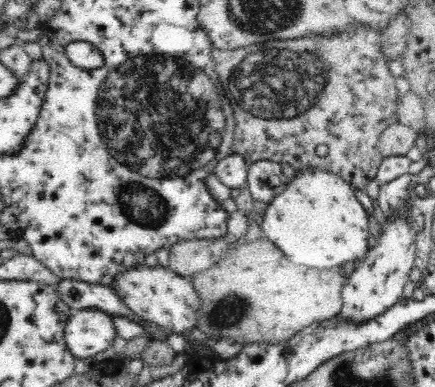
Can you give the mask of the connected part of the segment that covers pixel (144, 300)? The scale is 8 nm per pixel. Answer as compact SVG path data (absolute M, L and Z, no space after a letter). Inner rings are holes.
M142 266L119 274L111 287L134 313L136 319L154 322L180 335L192 330L197 331L196 312L200 308L200 298L192 288L190 278L180 276L170 268Z

